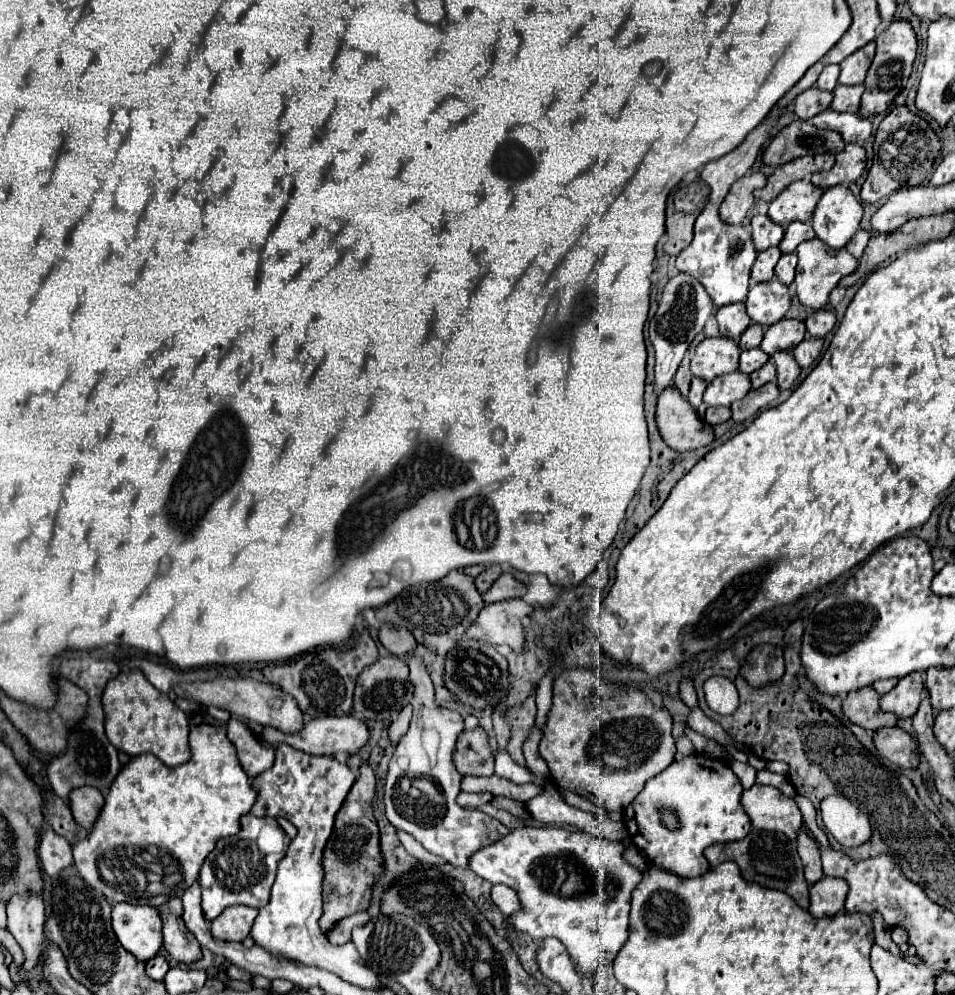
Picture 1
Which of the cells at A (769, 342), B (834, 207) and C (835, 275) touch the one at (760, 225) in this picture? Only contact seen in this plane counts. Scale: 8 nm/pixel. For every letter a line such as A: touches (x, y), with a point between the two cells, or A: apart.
A: apart
B: apart
C: apart

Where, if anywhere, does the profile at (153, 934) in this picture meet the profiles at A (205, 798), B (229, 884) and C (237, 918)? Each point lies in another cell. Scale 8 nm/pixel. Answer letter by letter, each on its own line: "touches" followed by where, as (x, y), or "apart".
A: touches (136, 904)
B: apart
C: apart

